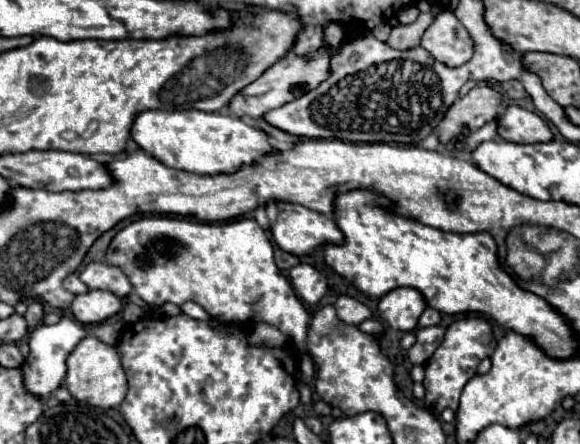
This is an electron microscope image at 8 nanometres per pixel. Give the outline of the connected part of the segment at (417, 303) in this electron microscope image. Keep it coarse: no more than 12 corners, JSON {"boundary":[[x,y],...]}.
{"boundary":[[393,289],[379,299],[379,319],[413,331],[425,309],[417,289]]}

